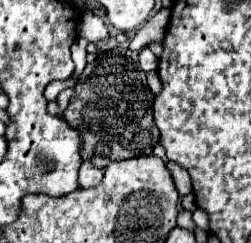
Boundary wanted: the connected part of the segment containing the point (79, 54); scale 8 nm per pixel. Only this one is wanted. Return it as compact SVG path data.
M79 38L79 40L71 46L71 54L73 54L73 62L75 62L75 70L73 70L71 80L77 80L79 74L81 74L81 72L85 70L85 66L87 66L87 50L85 50L87 44L89 44L89 42L87 42L85 38Z

